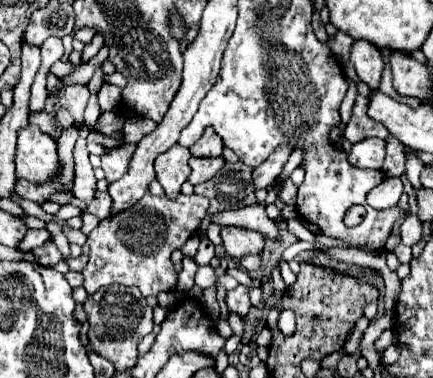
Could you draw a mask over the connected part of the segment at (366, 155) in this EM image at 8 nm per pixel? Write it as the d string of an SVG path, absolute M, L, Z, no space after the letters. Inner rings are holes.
M365 138L351 148L347 160L355 164L355 168L373 168L381 170L385 158L385 142L379 138Z

